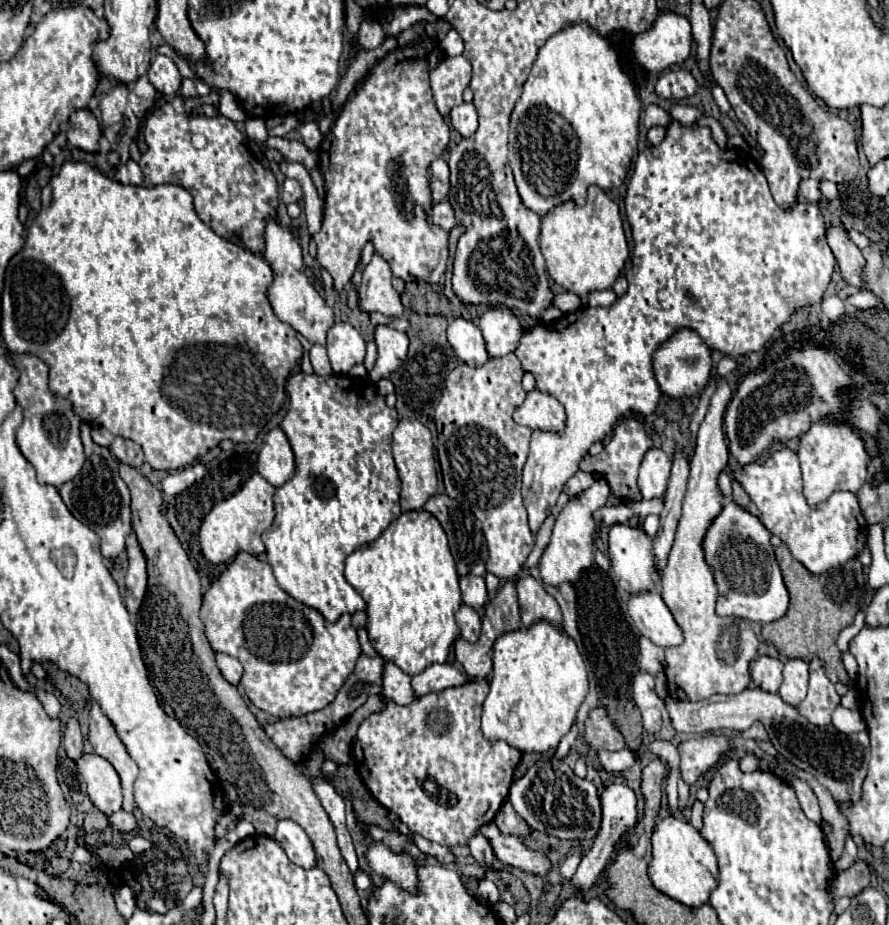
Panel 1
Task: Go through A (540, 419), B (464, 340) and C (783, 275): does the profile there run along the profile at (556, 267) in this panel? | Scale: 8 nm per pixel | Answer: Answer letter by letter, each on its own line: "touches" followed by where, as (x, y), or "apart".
A: apart
B: apart
C: touches (627, 263)

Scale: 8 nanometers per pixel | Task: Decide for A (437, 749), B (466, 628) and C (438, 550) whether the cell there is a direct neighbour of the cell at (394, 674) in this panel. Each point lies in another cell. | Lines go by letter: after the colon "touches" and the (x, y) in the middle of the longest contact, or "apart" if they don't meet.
A: touches (401, 704)
B: apart
C: touches (399, 667)

